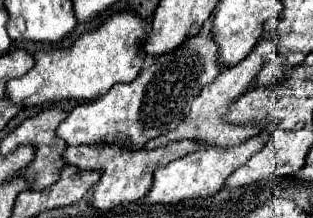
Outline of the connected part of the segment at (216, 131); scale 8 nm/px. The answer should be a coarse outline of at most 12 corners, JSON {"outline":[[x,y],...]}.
{"outline":[[260,40],[242,62],[204,86],[176,130],[150,140],[236,146],[260,132],[222,116],[250,90],[272,42]]}

